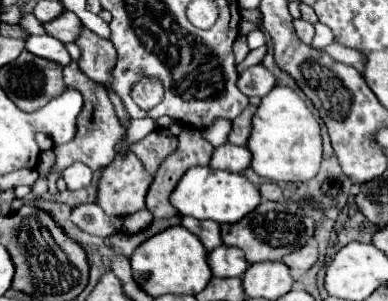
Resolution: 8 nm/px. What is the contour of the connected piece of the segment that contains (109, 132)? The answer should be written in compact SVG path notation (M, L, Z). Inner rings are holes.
M72 60L64 66L64 82L68 88L76 88L82 92L84 96L84 108L82 114L78 118L78 132L74 136L74 140L70 140L64 146L56 146L54 154L56 154L56 162L52 172L62 172L64 168L68 168L74 162L82 162L92 170L100 170L102 166L108 166L115 158L115 146L118 141L125 135L126 130L122 128L120 118L116 116L116 110L110 102L108 92L104 90L104 86L92 82L90 78L86 78L80 70L78 70L78 62Z

